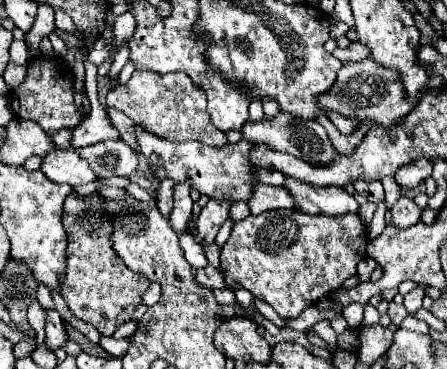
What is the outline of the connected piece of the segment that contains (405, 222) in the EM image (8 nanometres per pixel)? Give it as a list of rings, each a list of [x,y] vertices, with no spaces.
[[[401,197],[393,207],[391,207],[391,221],[399,229],[407,229],[415,225],[421,219],[421,209],[415,205],[413,199]]]

